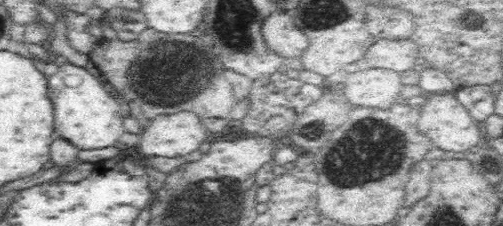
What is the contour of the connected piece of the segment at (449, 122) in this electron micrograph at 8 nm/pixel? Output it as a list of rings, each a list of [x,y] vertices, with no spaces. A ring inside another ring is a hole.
[[[449,93],[433,95],[427,99],[427,103],[421,107],[421,133],[433,141],[437,149],[443,151],[454,151],[467,153],[476,151],[477,144],[481,140],[479,126],[472,115],[455,99],[453,94]]]

